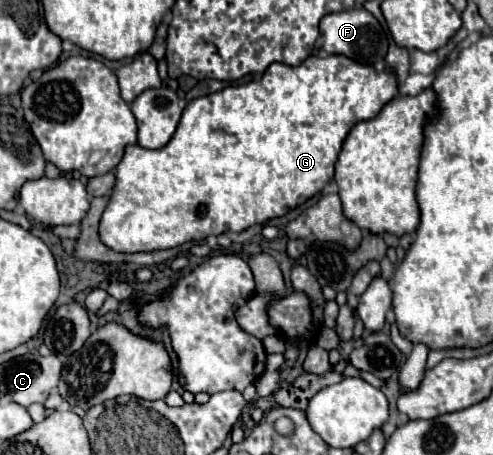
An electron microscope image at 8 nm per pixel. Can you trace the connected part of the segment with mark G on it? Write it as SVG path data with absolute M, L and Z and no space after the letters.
M334 54L334 56L324 56L324 58L310 56L300 66L294 66L294 68L286 66L286 64L272 64L272 66L268 66L268 70L262 74L260 80L252 80L248 84L238 84L238 86L228 86L220 92L196 98L186 106L176 134L172 136L172 140L164 148L146 150L136 144L136 146L128 146L124 150L124 158L116 168L118 180L114 186L114 194L110 198L108 210L104 210L102 220L100 220L100 238L106 246L110 246L116 252L152 252L152 250L162 250L162 248L176 248L176 246L190 242L190 240L204 240L210 234L218 236L224 232L242 232L250 226L280 218L286 212L290 212L290 210L298 208L300 204L304 204L306 200L310 200L312 196L316 196L334 178L334 162L338 158L338 152L340 152L342 142L344 142L346 134L350 132L350 128L362 120L372 120L382 110L382 106L396 96L398 96L398 80L392 70L376 72L368 64L358 64L346 56Z

